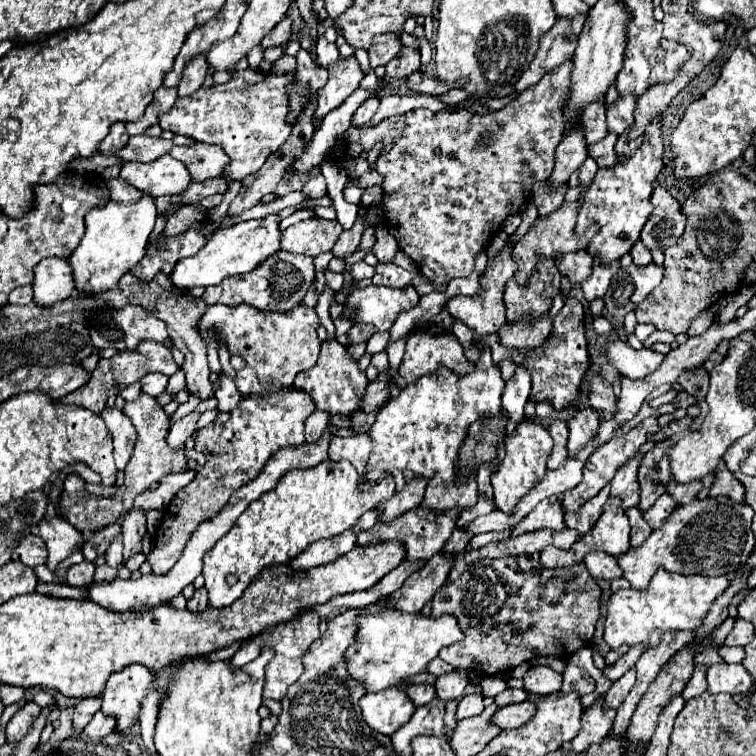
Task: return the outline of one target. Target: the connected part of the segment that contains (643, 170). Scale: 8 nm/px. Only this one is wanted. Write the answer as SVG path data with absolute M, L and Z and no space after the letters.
M657 116L657 120L653 120L653 124L649 124L649 128L645 130L641 146L629 156L621 156L613 168L599 168L591 186L583 194L583 204L579 210L575 232L585 232L591 224L599 224L599 232L593 236L587 252L597 252L603 262L613 262L627 254L631 246L639 240L639 232L647 216L653 212L651 192L663 168L661 126L661 116Z

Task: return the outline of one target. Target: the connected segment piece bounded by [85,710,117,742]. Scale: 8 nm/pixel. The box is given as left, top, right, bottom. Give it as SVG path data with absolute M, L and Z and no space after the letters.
M101 710L91 718L91 722L85 726L85 734L99 742L101 738L105 738L109 732L113 732L113 724L117 724L117 720L113 720L113 716L109 714L103 714Z

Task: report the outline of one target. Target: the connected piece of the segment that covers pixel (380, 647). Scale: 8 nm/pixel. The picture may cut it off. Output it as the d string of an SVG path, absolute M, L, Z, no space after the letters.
M381 598L379 612L363 612L357 618L357 640L347 648L347 672L367 682L369 692L379 692L391 686L405 688L405 680L413 674L425 672L427 664L439 654L443 646L449 646L457 640L463 640L463 632L457 626L453 616L421 616L421 614L403 614L387 604L387 598Z

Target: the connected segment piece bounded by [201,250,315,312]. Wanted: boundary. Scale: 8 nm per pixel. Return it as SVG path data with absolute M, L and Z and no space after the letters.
M279 250L275 256L267 258L263 264L259 264L253 272L247 272L245 276L229 276L229 280L223 280L217 286L207 286L203 292L203 302L207 306L213 304L251 304L259 310L277 310L277 312L289 312L297 304L303 302L303 296L307 288L315 280L315 266L313 258L291 254Z

